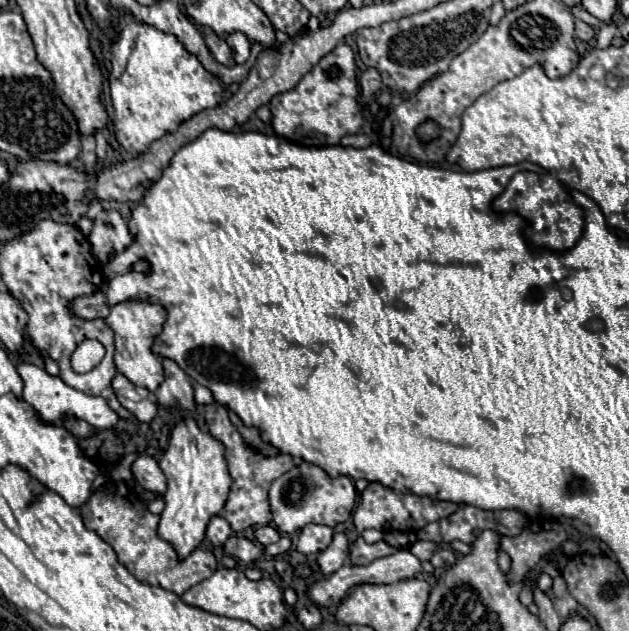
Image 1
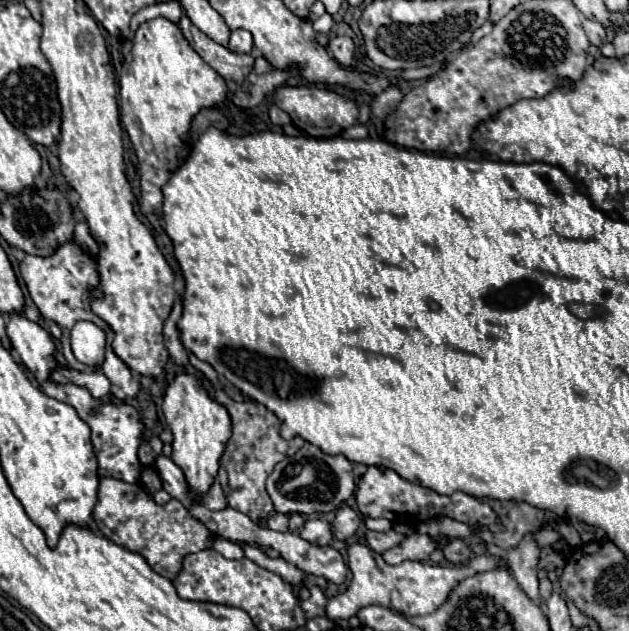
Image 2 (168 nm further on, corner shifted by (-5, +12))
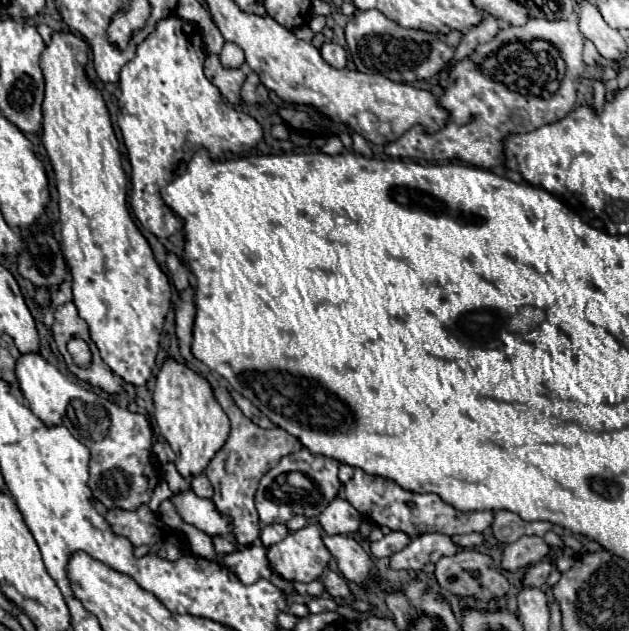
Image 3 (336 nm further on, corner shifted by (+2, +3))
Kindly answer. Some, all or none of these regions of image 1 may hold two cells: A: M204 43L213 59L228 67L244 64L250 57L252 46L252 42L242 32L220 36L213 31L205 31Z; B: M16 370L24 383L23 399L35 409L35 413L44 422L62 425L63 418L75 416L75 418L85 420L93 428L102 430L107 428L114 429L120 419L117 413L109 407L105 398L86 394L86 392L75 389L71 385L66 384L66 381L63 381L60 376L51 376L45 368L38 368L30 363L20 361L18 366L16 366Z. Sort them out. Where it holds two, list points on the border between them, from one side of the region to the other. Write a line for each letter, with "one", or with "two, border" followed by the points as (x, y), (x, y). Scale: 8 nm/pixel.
A: two, border (224, 36), (224, 41), (231, 51), (235, 64)
B: one

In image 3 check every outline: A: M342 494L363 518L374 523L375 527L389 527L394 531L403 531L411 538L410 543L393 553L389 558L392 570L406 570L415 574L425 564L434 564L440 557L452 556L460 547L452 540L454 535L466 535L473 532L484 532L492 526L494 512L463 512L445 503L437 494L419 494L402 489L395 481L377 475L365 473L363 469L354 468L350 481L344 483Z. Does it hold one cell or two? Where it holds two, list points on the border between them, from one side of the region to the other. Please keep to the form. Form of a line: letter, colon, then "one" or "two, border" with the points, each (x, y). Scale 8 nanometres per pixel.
A: two, border (451, 536), (443, 532), (428, 531), (415, 535), (412, 538)

